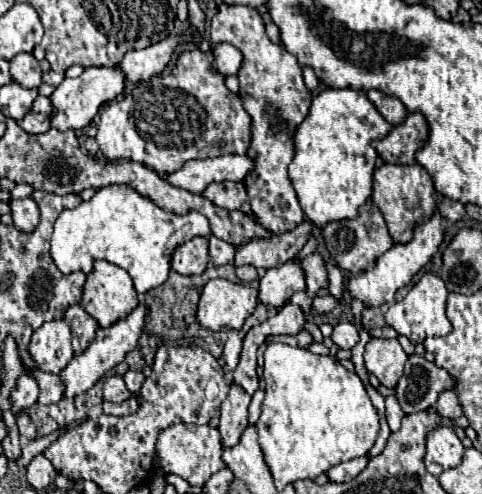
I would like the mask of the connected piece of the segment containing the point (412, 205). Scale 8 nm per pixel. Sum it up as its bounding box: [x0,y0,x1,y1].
[372,165,438,243]

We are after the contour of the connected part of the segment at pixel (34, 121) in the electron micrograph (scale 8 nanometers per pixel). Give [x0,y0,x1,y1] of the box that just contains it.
[20,111,50,133]

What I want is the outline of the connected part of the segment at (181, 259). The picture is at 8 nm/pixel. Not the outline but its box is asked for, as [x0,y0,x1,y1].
[172,237,208,275]

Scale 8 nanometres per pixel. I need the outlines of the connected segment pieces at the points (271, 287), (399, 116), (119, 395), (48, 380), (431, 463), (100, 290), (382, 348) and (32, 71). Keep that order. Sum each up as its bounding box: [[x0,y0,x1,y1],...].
[[258,259,306,307],[368,89,408,125],[104,375,130,403],[24,369,64,405],[424,425,464,477],[80,259,138,327],[364,339,408,389],[10,53,42,87]]

